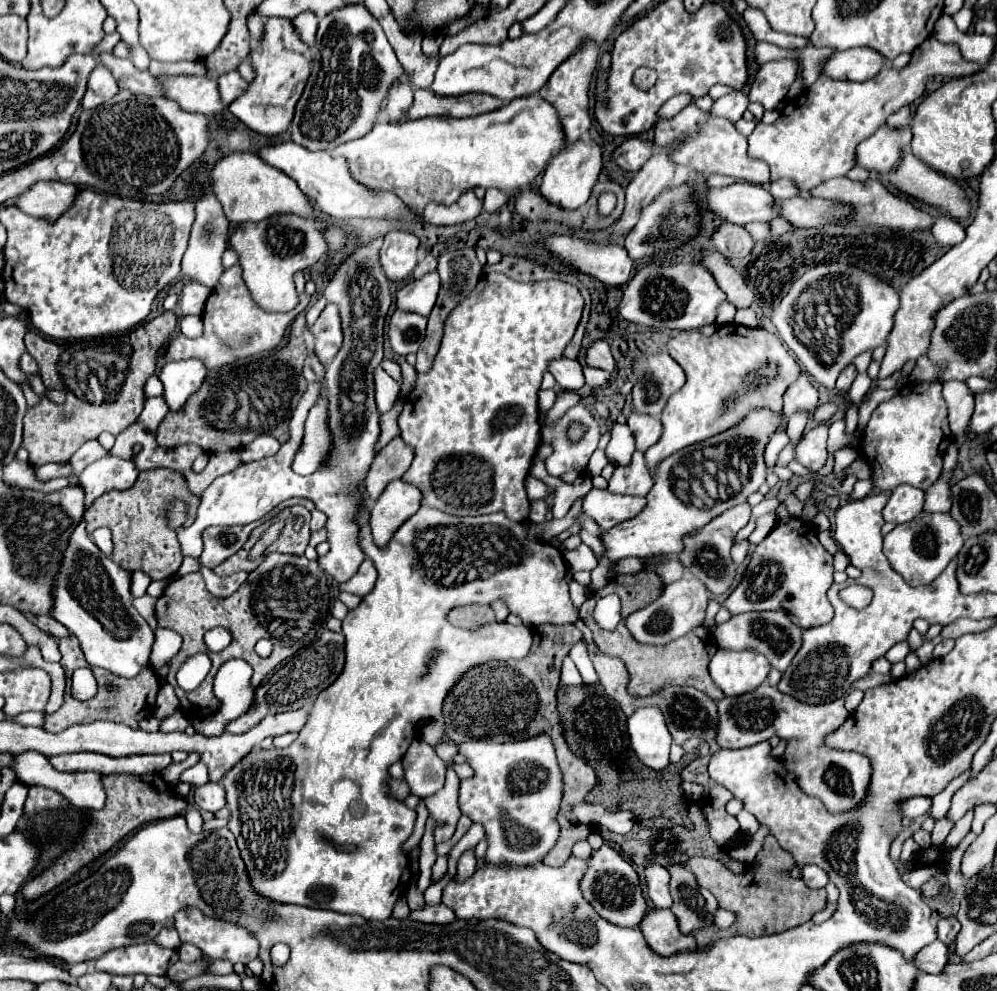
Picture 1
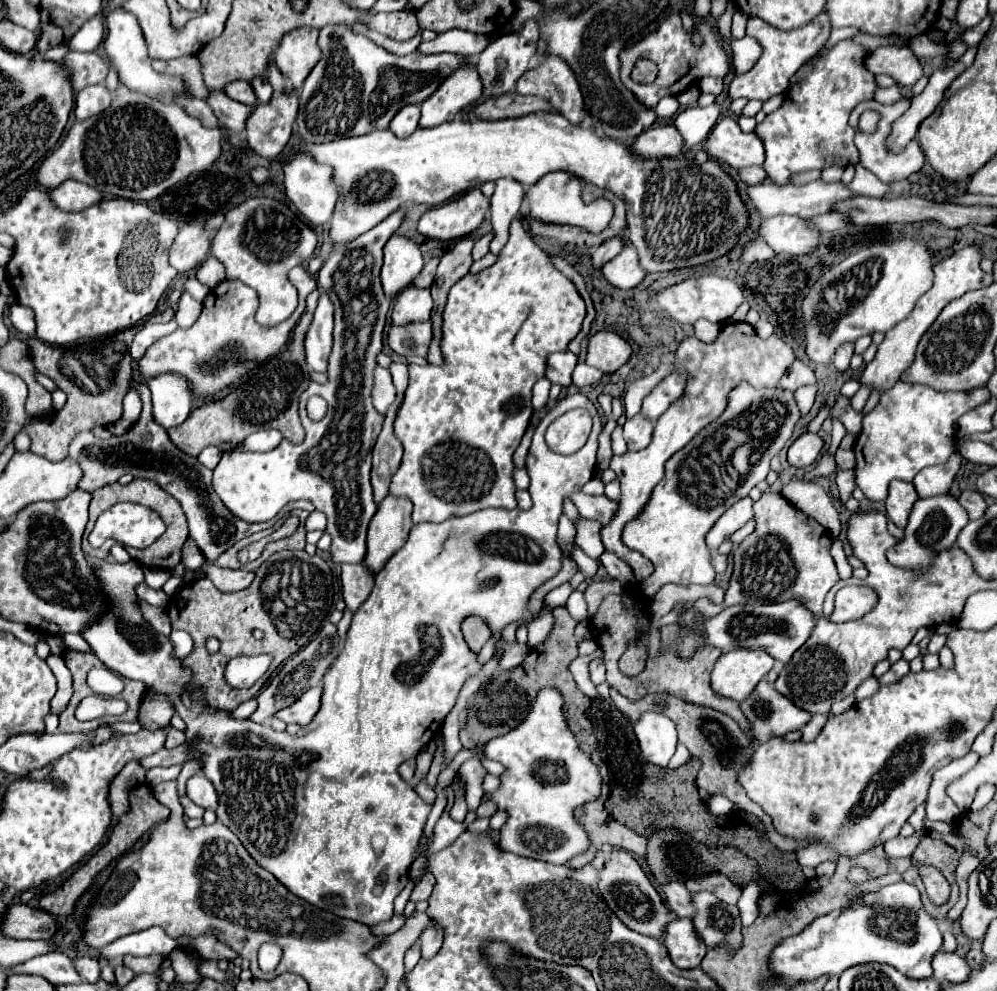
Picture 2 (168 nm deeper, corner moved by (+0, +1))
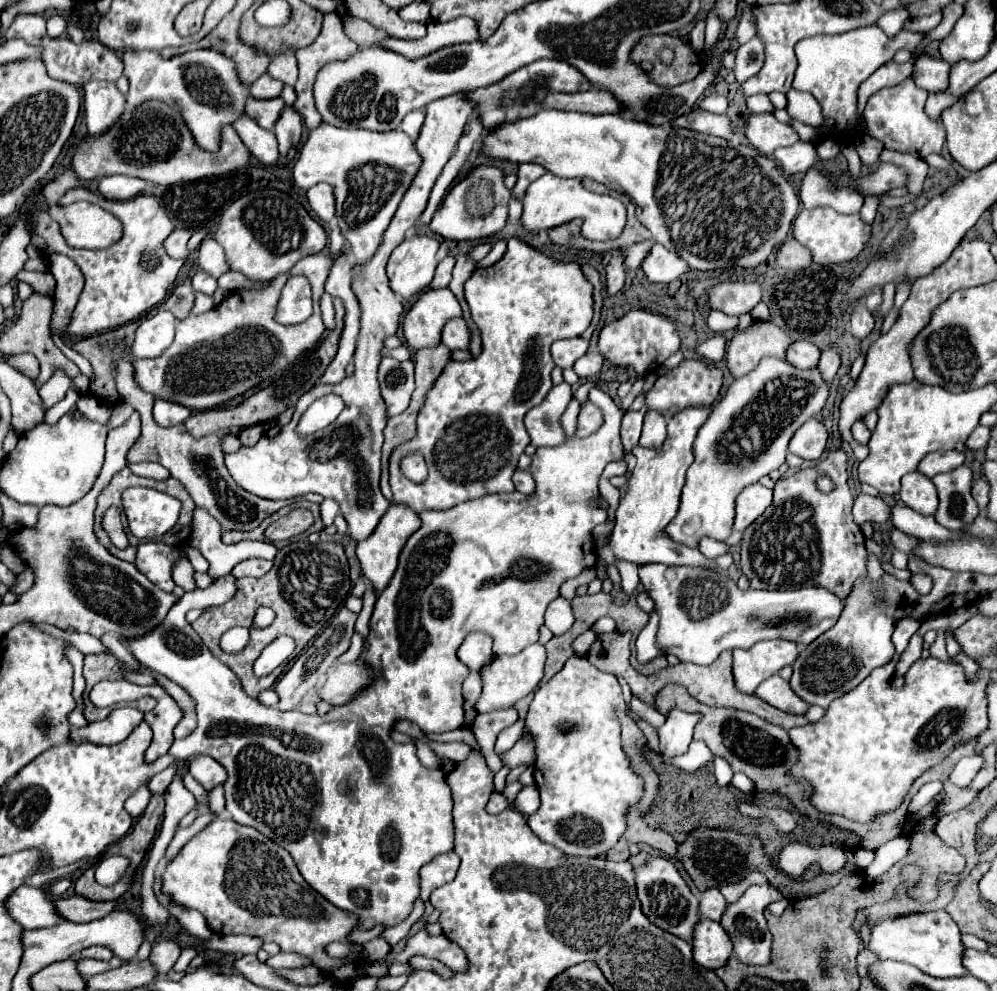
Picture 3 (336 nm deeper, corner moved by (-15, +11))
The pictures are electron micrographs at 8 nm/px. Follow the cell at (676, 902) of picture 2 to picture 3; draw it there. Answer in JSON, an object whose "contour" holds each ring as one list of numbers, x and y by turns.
{"contour":[[706,889,700,895,700,915,706,919,720,921,724,905,726,905,726,899,722,897,722,893,718,889]]}

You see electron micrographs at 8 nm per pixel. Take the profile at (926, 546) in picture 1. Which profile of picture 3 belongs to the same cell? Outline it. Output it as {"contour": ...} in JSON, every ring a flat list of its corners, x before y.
{"contour":[[962,465,960,469,954,469,952,473,940,473,934,479,940,505,934,513,934,519,950,529,960,531,964,525,972,523,980,509,970,493,972,489,972,471]]}

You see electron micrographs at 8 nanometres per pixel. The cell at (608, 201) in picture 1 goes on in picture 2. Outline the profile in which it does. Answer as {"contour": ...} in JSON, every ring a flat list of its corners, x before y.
{"contour":[[549,173,549,175,545,175,543,179,539,179,533,187,529,187,529,191,527,191,527,201,529,201,529,217,531,219,537,219,537,221,543,221,543,223,567,223,567,225,575,225,575,227,585,227,585,231,589,231,589,233,601,233,607,225,609,225,609,221,611,221,611,215,613,213,599,213,599,212,604,212,604,203,612,204,608,199,605,197,599,197,595,201,593,201,590,204,585,205,583,201,581,201,581,181,575,177,575,175,569,175,569,173]]}

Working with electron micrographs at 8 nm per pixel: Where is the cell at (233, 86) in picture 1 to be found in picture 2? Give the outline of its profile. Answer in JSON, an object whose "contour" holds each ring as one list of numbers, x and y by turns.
{"contour":[[233,81,229,83,225,89,225,95,243,103,243,105,255,105,257,103,257,97,255,97,255,91,249,83,243,83,243,81]]}

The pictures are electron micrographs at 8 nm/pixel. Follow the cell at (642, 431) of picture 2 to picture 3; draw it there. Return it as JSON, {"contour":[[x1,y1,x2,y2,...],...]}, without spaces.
{"contour":[[648,411,644,417,644,429,640,443,642,447,660,447,666,439,666,419,658,411]]}

